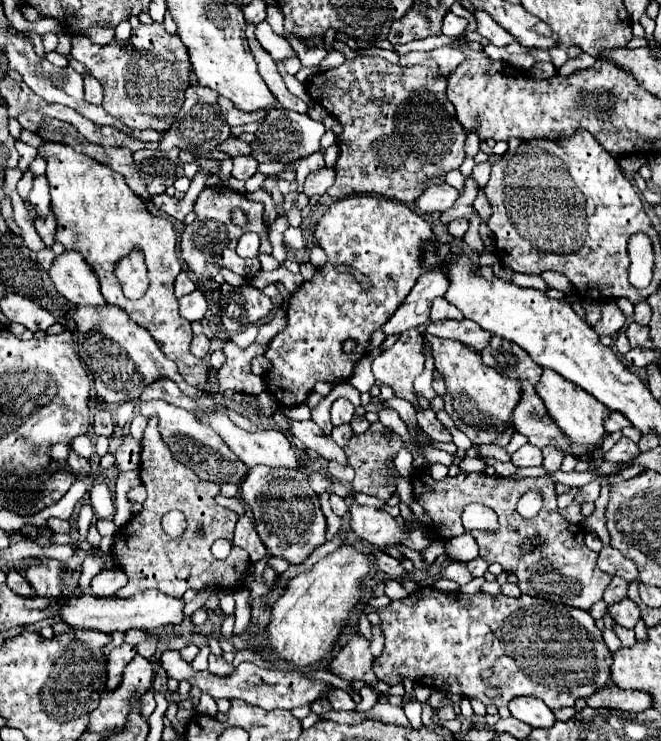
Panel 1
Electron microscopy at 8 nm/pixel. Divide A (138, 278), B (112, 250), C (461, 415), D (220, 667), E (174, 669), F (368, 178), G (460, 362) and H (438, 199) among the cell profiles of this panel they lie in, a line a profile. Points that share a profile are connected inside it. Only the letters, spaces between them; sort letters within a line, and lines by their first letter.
A
B
C G
D
E
F
H

